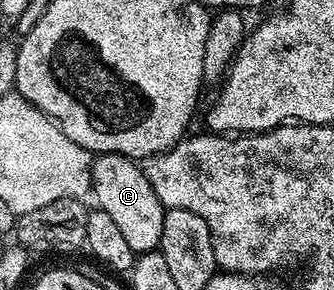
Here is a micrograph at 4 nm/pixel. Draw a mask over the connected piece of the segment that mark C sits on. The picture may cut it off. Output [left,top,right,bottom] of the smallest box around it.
[90,152,167,254]

